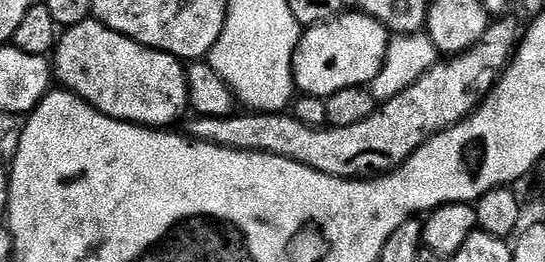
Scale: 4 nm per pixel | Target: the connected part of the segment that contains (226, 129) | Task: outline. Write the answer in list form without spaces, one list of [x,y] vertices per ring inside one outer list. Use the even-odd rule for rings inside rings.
[[[499,19],[488,26],[485,37],[468,51],[462,51],[457,56],[446,61],[436,62],[428,69],[425,77],[421,77],[405,93],[397,93],[397,97],[384,99],[375,108],[375,112],[358,125],[348,127],[309,127],[295,119],[291,113],[276,113],[261,111],[258,113],[232,113],[223,119],[214,119],[200,115],[192,118],[192,123],[185,128],[186,134],[193,139],[200,139],[202,143],[216,143],[229,149],[238,151],[260,151],[277,157],[289,157],[289,161],[297,161],[301,165],[309,165],[309,169],[317,169],[326,175],[341,177],[342,179],[374,179],[380,173],[394,171],[425,141],[429,141],[437,133],[457,125],[461,120],[475,112],[476,107],[487,98],[487,95],[499,82],[499,76],[507,70],[521,37],[521,27],[511,19]]]

